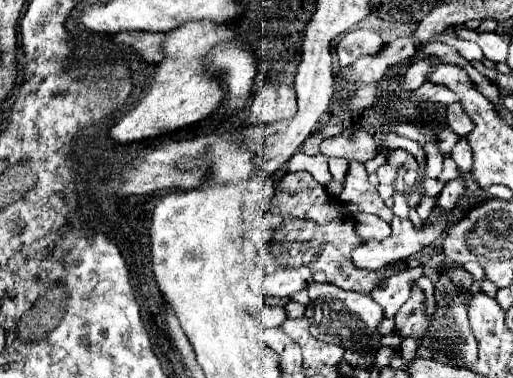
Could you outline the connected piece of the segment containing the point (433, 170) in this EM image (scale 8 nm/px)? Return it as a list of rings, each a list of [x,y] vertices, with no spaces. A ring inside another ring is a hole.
[[[431,142],[429,146],[425,146],[425,152],[427,152],[427,166],[425,166],[425,172],[427,172],[427,176],[437,178],[437,176],[441,174],[441,170],[443,170],[443,156],[439,154],[435,142]]]

